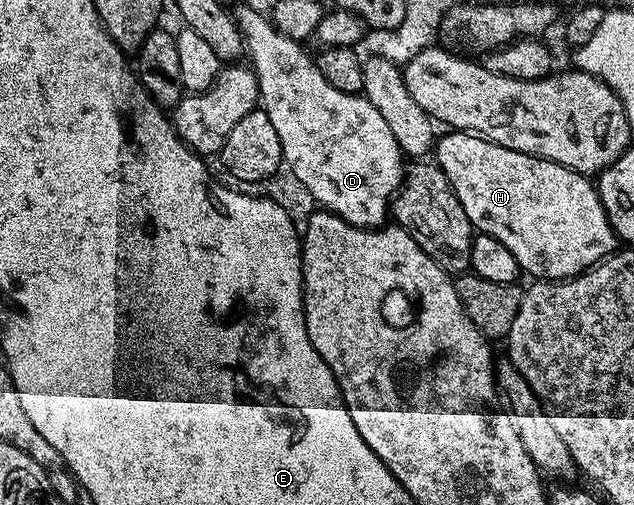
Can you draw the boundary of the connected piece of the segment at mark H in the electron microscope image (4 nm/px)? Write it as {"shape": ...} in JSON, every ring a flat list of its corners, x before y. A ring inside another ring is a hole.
{"shape":[[447,132,447,135,440,137,435,143,433,151,434,161,445,172,445,176,449,180,451,190,457,196,457,200,461,200,461,208,465,208,465,216,469,216,472,227,480,234,488,234,497,240,501,240,501,244,505,244,505,248,509,248,509,252,513,252,513,256,517,260,520,271,527,270,535,280,570,280,576,278,578,274,583,274,592,266,599,265,604,258,611,257,617,250,617,239,615,229,609,224,605,208,599,199,598,189,593,185,592,179,585,174,579,174,575,170,565,168,556,162,550,162,544,158,534,158,532,154,522,154,516,150,510,150,504,146,498,146,487,141,486,138,480,138,474,134,466,132]]}

